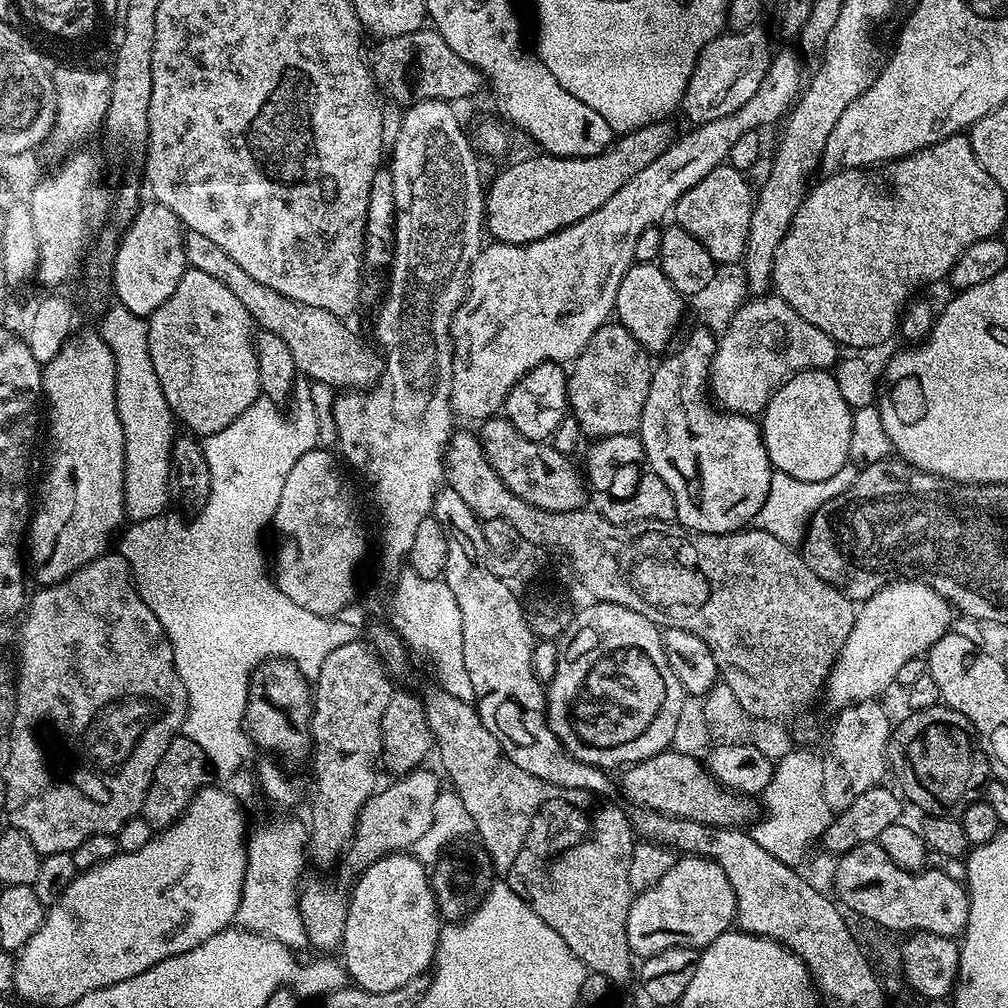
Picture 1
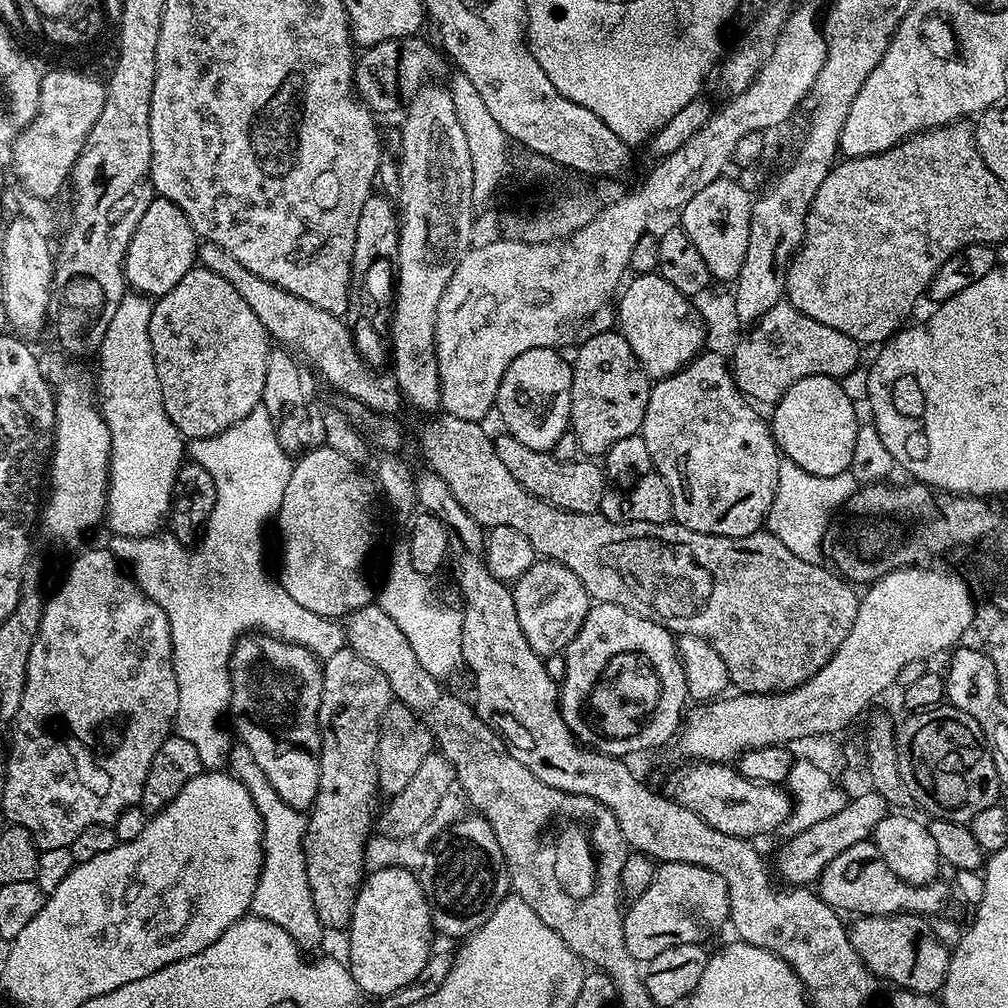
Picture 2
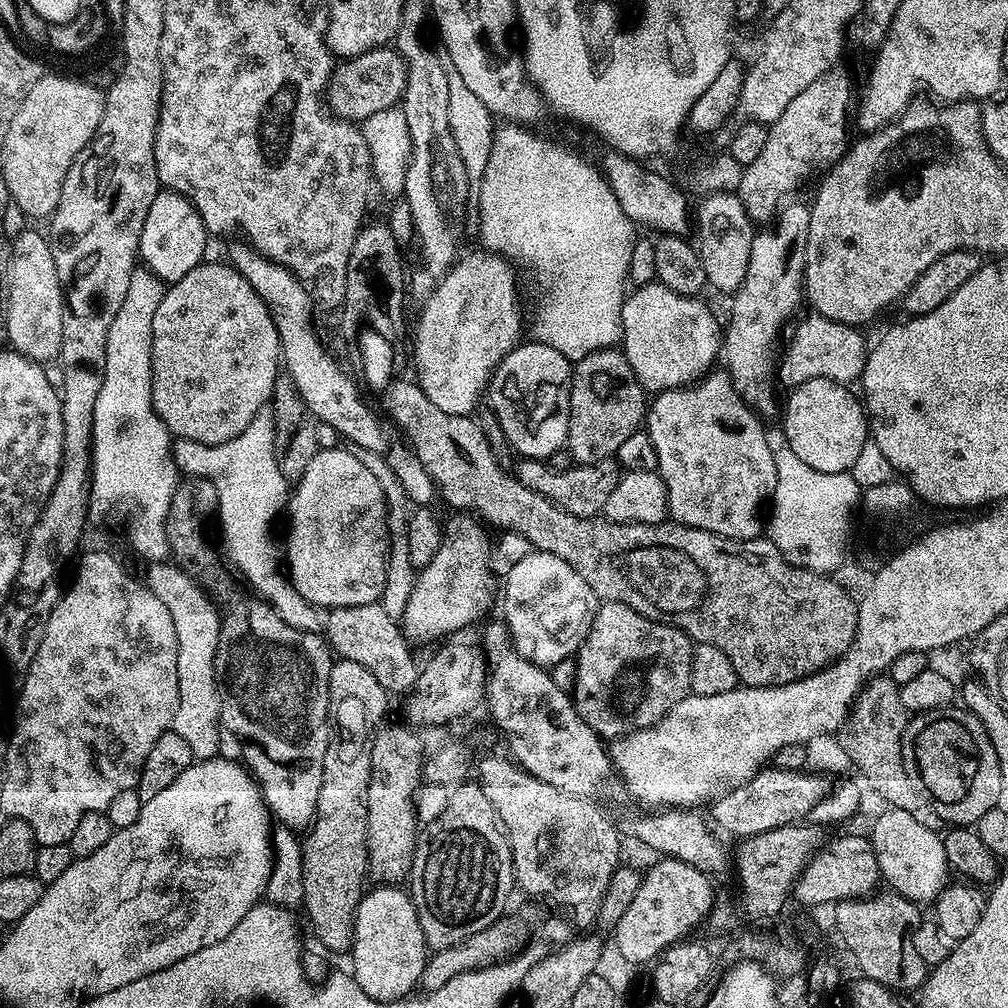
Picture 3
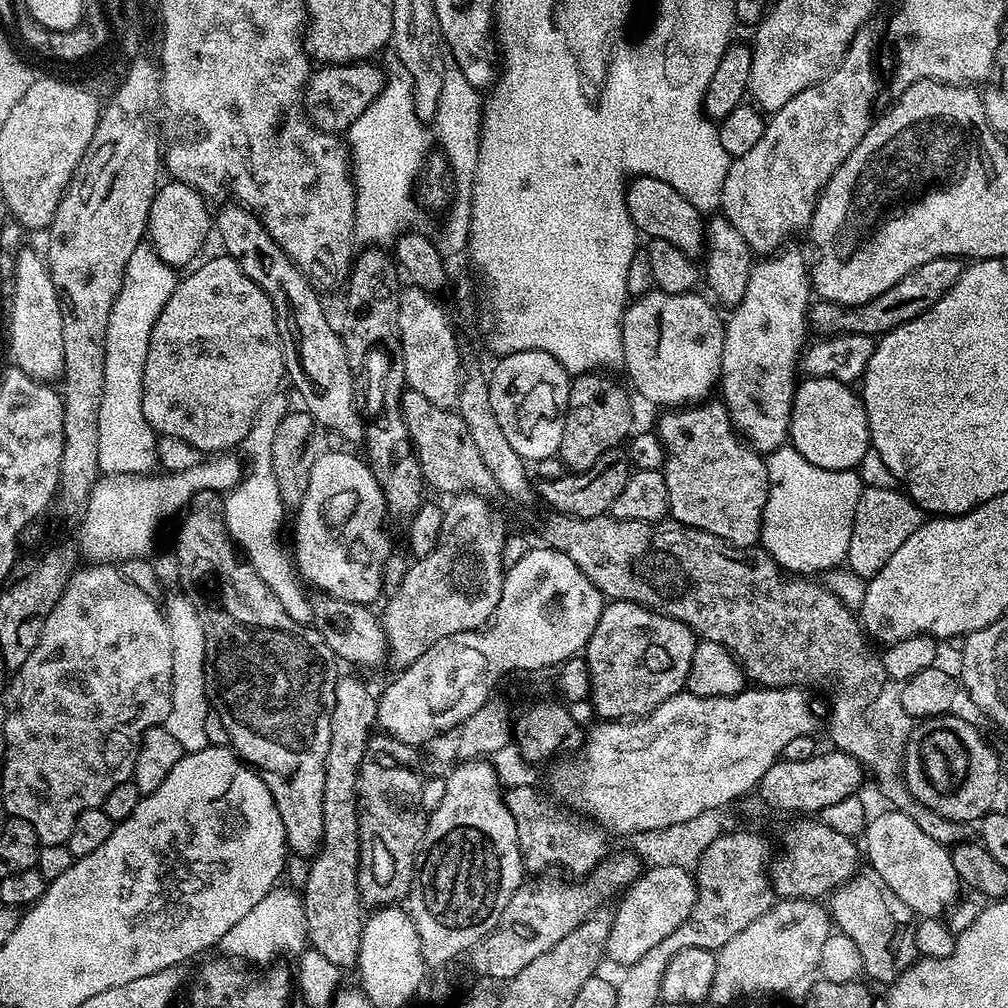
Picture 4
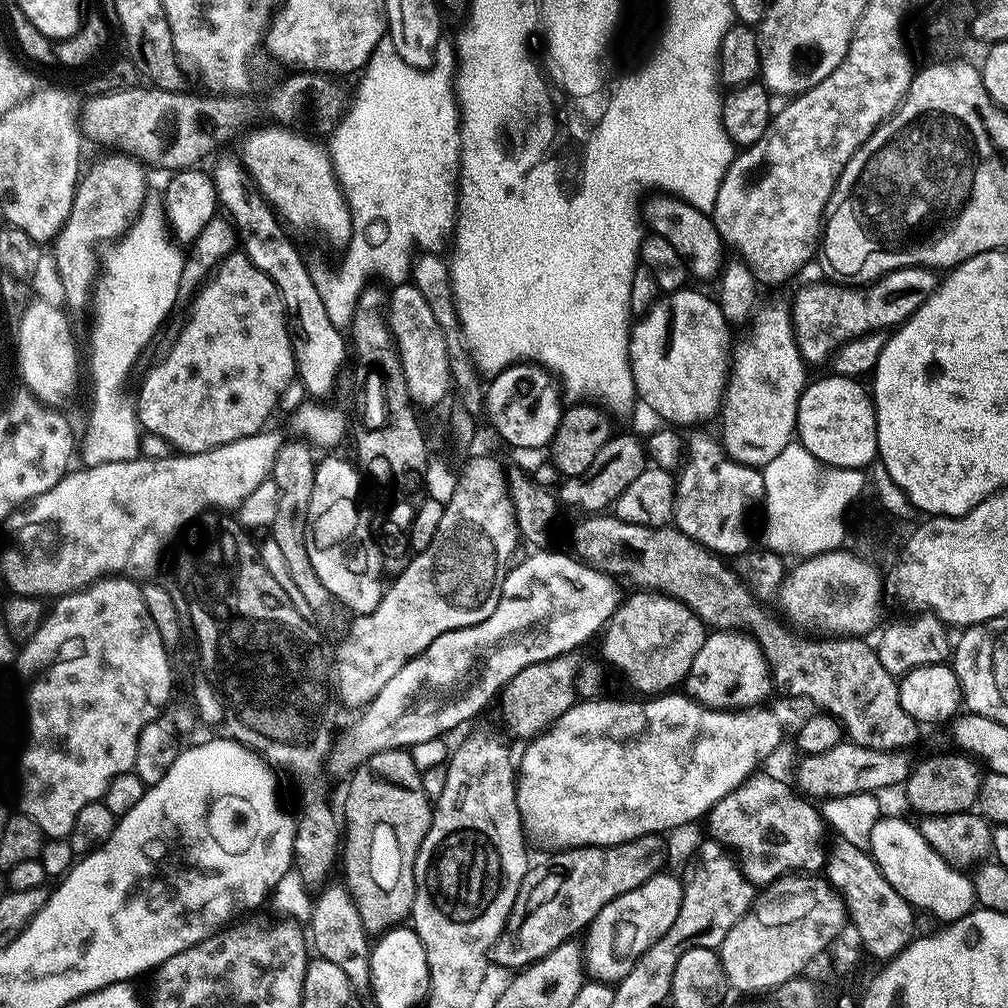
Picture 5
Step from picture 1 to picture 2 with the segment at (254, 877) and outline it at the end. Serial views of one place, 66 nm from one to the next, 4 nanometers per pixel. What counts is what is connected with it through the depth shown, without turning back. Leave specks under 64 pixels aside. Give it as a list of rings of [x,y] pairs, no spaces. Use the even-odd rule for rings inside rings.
[[[236,742],[229,747],[226,764],[229,773],[250,791],[255,809],[263,822],[263,866],[251,899],[251,913],[282,926],[295,938],[301,949],[314,948],[324,934],[324,927],[314,910],[306,875],[304,838],[307,815],[282,802],[281,796],[270,786],[269,779],[245,744]]]

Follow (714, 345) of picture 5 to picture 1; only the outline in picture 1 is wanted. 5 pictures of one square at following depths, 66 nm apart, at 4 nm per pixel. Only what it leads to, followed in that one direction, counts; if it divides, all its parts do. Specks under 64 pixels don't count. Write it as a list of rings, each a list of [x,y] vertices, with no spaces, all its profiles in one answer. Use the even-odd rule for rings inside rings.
[[[634,262],[628,267],[618,286],[614,316],[618,323],[630,330],[630,334],[634,334],[634,338],[638,338],[638,342],[648,353],[657,354],[660,351],[663,353],[673,343],[672,335],[684,316],[684,306],[686,310],[685,297],[674,290],[674,286],[670,286],[670,278],[662,274],[659,263]]]

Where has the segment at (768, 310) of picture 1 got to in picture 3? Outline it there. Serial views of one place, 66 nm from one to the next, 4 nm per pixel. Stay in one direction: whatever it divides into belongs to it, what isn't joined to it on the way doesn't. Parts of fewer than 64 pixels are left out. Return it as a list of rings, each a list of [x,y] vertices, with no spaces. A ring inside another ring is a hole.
[[[808,314],[805,320],[795,321],[796,329],[792,332],[792,337],[788,340],[788,349],[783,349],[778,360],[778,380],[785,384],[785,389],[791,390],[802,386],[802,382],[810,382],[814,378],[826,378],[845,386],[852,386],[863,377],[864,367],[868,361],[870,351],[869,341],[864,341],[864,336],[859,327],[851,324],[839,324],[825,316]]]

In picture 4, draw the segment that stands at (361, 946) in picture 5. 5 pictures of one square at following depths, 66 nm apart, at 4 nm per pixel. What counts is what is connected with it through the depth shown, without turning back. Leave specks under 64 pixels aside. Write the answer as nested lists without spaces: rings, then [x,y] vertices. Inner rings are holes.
[[[341,675],[336,682],[336,705],[332,715],[330,750],[324,763],[324,797],[322,842],[311,857],[308,877],[302,887],[306,914],[307,943],[341,970],[355,969],[360,958],[360,943],[365,917],[360,916],[362,901],[358,890],[360,865],[360,806],[356,787],[360,763],[376,725],[377,697],[356,676]]]

